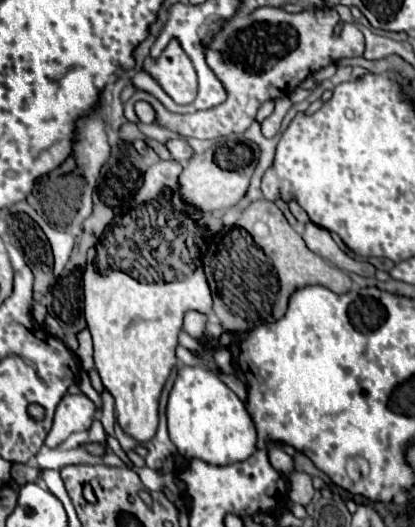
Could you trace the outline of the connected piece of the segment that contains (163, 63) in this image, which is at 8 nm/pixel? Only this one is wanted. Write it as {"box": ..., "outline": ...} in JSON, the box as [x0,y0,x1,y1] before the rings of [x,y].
{"box":[143,41,197,105],"outline":[[[171,41],[157,61],[147,57],[143,69],[161,83],[161,87],[167,91],[167,95],[173,97],[175,103],[185,105],[195,99],[197,75],[177,41]]]}

